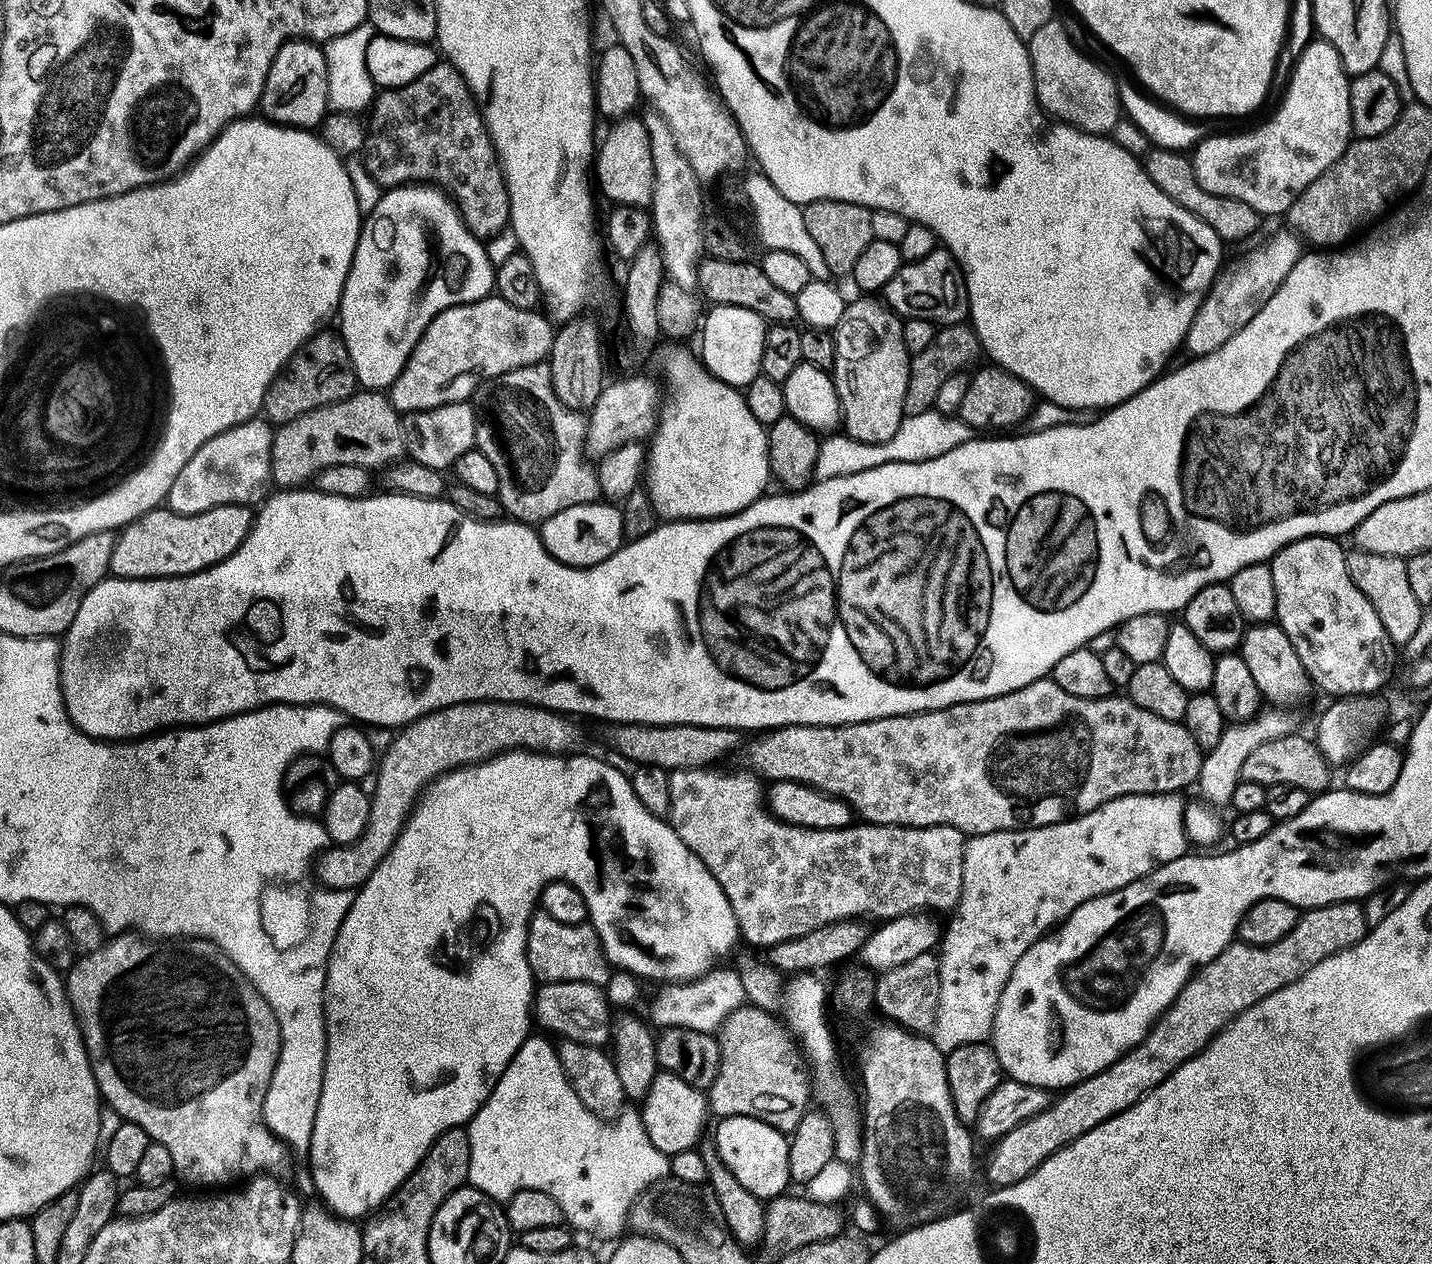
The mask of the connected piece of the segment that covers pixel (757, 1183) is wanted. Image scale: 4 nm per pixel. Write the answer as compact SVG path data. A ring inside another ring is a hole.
M725 1116L714 1133L716 1149L726 1162L730 1174L750 1190L758 1199L765 1202L785 1195L790 1188L790 1162L788 1161L789 1137L774 1126L749 1116Z

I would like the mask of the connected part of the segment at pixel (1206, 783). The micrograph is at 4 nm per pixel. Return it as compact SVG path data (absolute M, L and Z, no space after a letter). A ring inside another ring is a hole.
M1268 706L1256 713L1250 720L1243 720L1240 724L1229 723L1225 727L1221 737L1213 748L1204 752L1204 761L1200 767L1200 779L1198 789L1205 801L1213 806L1231 805L1234 786L1240 784L1242 766L1246 758L1257 746L1262 746L1262 742L1274 742L1274 738L1293 735L1291 711L1280 706Z

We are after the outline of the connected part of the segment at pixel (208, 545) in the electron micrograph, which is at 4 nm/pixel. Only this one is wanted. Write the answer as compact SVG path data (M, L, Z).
M247 504L214 506L202 514L178 514L167 506L151 508L146 514L119 529L116 545L110 554L109 573L122 580L159 580L170 576L190 576L232 556L252 529L254 512Z

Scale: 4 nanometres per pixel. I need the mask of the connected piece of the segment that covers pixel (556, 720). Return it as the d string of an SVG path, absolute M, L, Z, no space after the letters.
M471 700L454 706L446 706L426 714L415 720L413 724L406 724L395 733L396 736L388 744L388 749L382 752L378 760L378 767L374 772L376 785L370 788L372 801L370 802L370 822L366 822L366 830L362 838L353 844L329 846L318 857L318 880L326 888L347 888L355 890L374 874L378 862L390 854L394 842L400 837L404 823L412 815L413 808L420 798L420 793L432 781L453 772L455 768L464 768L467 764L481 764L491 756L513 750L527 750L530 752L551 752L553 754L572 754L580 744L580 728L575 719L559 712L552 712L548 708L540 708L536 704L511 704L509 700Z

